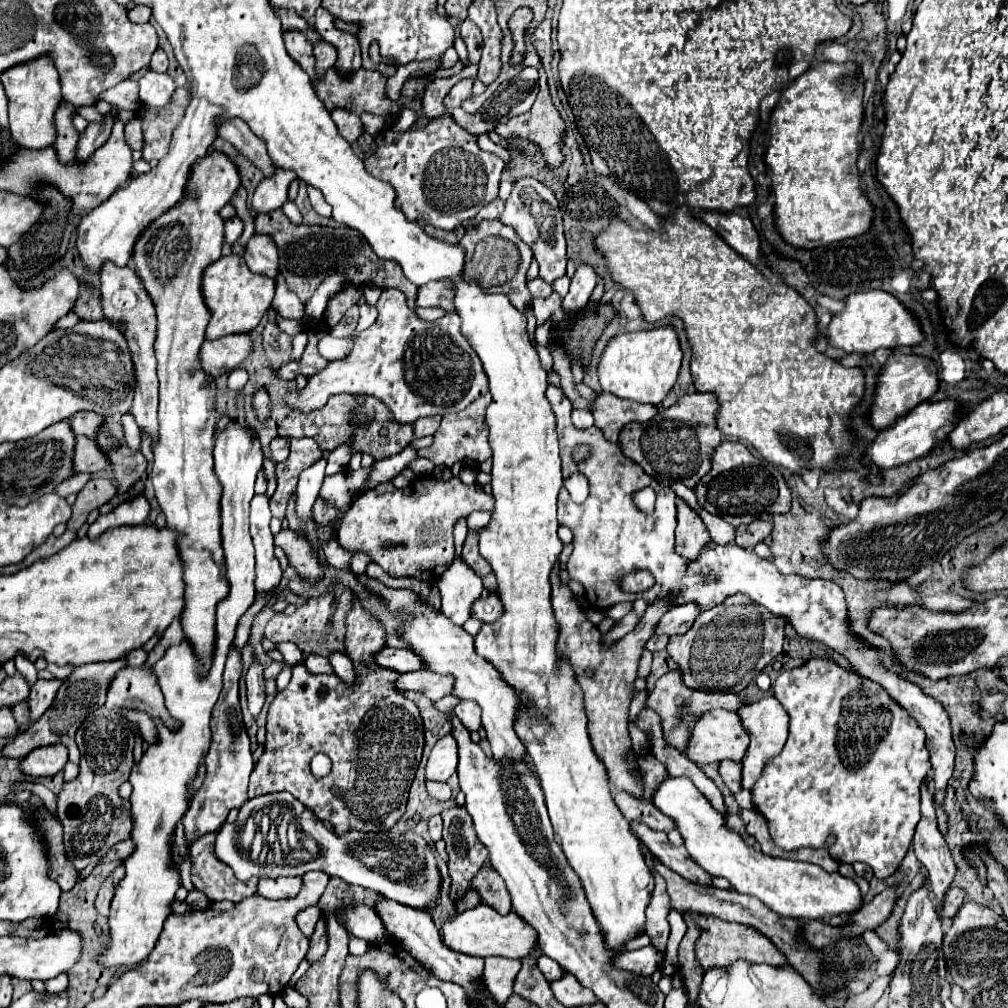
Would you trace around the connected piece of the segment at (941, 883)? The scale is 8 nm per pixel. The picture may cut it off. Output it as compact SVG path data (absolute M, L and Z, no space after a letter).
M925 783L921 787L921 819L915 827L913 847L915 847L917 859L929 871L929 885L941 905L941 901L955 877L955 863L953 863L949 847L937 827L933 791Z

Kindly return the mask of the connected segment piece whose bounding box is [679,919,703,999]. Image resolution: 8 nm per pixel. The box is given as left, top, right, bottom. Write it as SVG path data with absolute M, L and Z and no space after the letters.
M691 919L687 925L689 925L689 929L679 945L679 971L685 981L685 991L689 993L691 999L695 999L699 985L701 985L701 979L703 979L703 969L701 969L701 965L697 965L695 953L693 953L693 945L697 941L699 929L695 927L695 923L691 923Z

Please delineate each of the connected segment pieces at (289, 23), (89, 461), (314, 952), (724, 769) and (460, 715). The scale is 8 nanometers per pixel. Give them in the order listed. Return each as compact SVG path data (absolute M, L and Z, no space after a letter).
M279 11L279 19L281 19L281 25L283 25L285 31L287 29L297 29L297 31L307 33L307 29L309 29L309 23L305 19L297 17L295 11Z
M81 435L77 437L77 447L75 447L75 455L73 455L73 469L75 473L95 473L101 471L109 465L109 461L105 459L105 455L101 455L101 451L97 449L97 443L93 443L93 439Z
M321 919L321 921L317 923L313 935L309 937L309 951L307 951L305 959L307 959L309 963L313 963L313 961L321 959L321 957L325 955L325 951L327 951L327 945L325 945L325 921Z
M721 761L719 763L719 775L731 793L741 791L741 763Z
M459 701L459 705L453 709L457 719L469 729L479 731L481 729L481 709L473 701Z

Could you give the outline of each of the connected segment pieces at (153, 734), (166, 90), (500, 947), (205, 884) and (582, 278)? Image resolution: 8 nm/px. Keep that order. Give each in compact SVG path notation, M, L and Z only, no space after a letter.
M121 711L129 721L137 721L139 723L139 729L141 729L141 735L147 743L153 743L153 739L157 739L157 727L155 723L143 713L143 711Z
M145 73L139 79L139 99L151 107L163 107L169 103L175 91L175 83L167 73Z
M477 905L467 911L455 911L451 919L447 919L441 929L441 939L445 947L457 953L465 953L471 957L489 957L489 955L501 955L509 959L523 959L529 955L529 951L537 945L537 933L535 929L525 923L515 911L501 915L489 905Z
M207 833L201 839L197 839L197 841L191 843L191 881L193 881L193 887L197 887L199 891L203 891L211 901L223 901L223 899L227 899L227 901L239 903L245 897L255 895L255 891L257 891L257 879L239 881L239 879L235 879L233 871L225 863L221 863L221 861L215 859L215 855L213 855L215 837L217 837L217 833Z
M577 265L577 271L571 279L569 293L563 297L563 313L565 315L581 315L587 309L587 301L597 285L597 275L589 265Z

